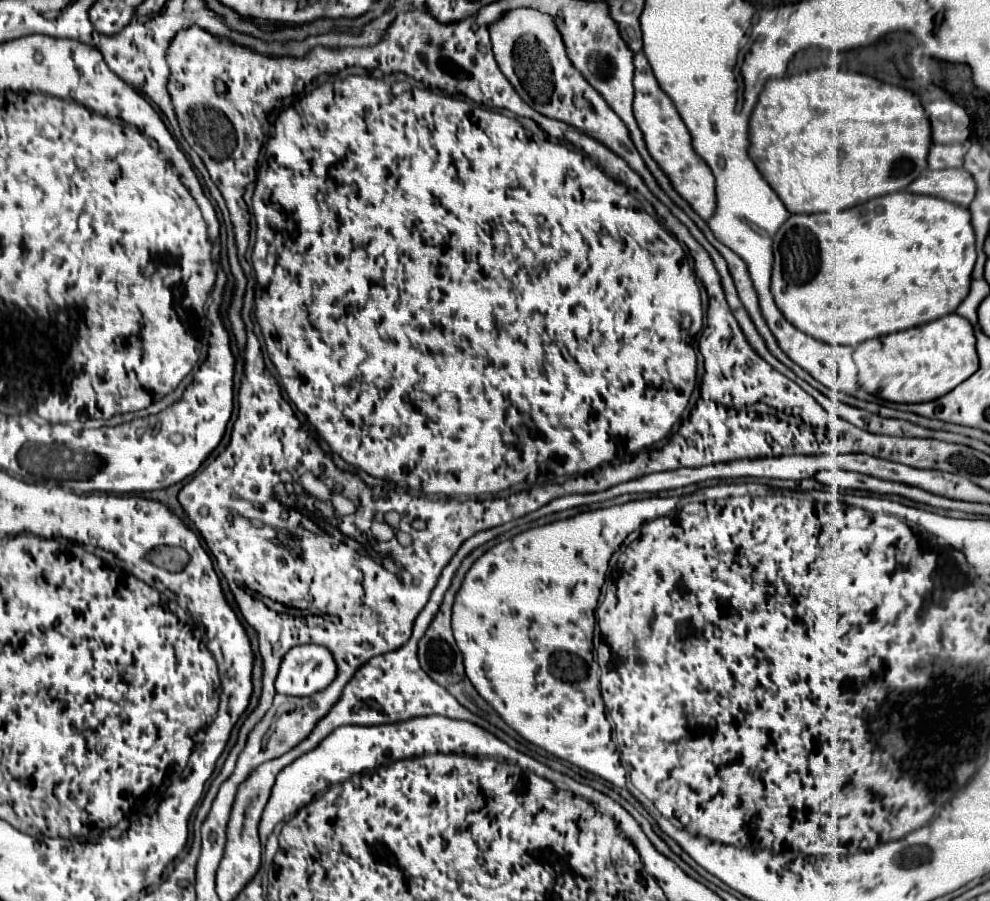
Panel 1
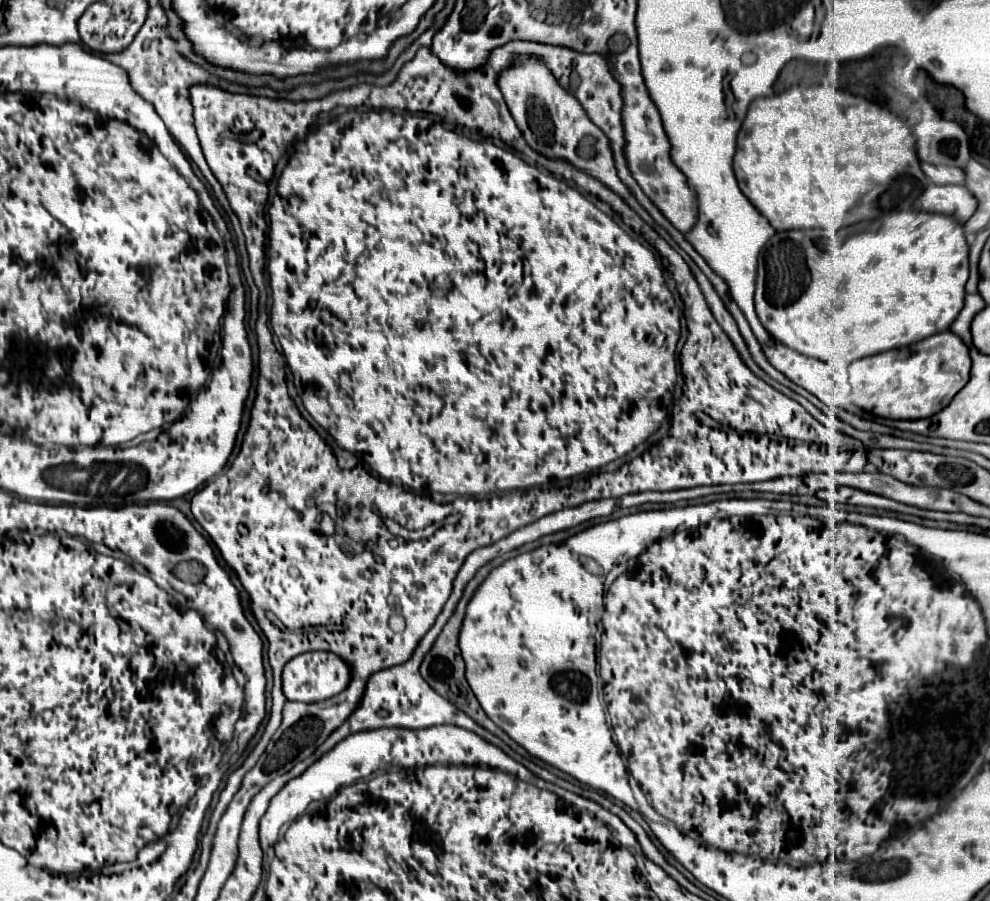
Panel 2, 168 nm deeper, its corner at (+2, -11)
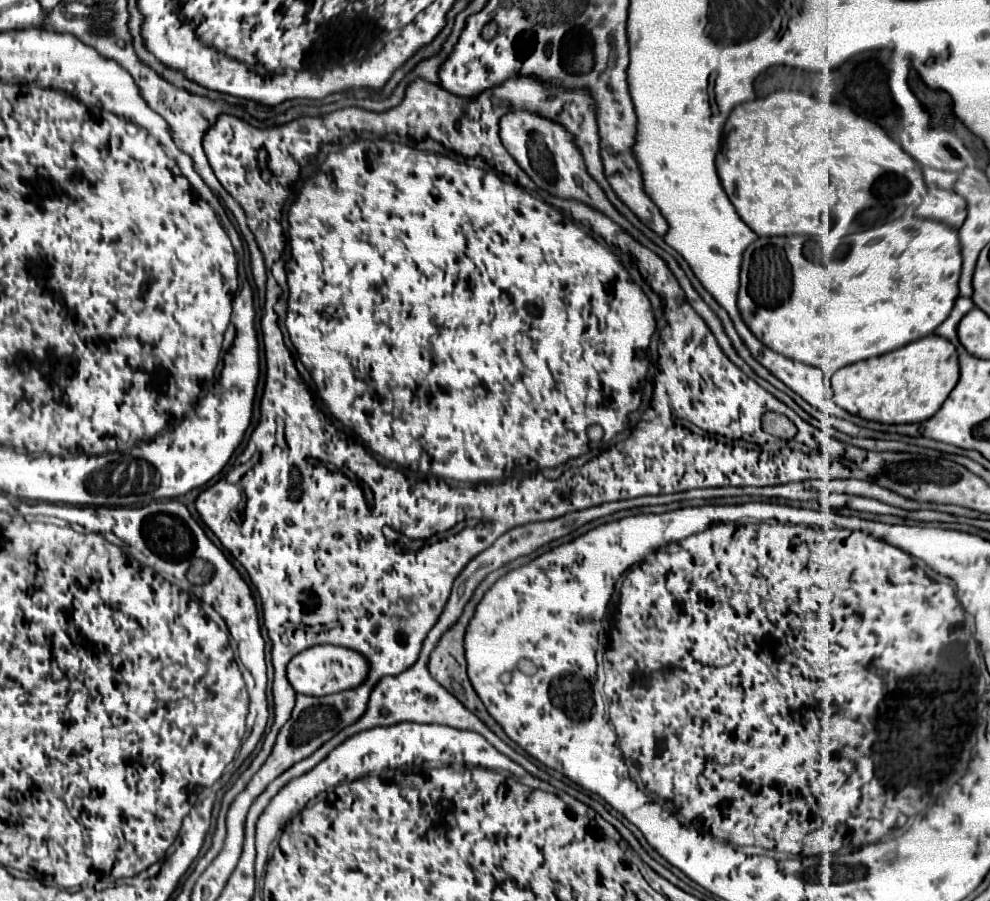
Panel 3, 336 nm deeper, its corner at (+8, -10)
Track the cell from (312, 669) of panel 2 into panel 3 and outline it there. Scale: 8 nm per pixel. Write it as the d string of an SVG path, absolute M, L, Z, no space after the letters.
M312 646L296 654L286 668L286 676L294 692L306 696L328 696L340 690L350 690L364 682L366 672L368 672L368 662L358 652L340 646Z

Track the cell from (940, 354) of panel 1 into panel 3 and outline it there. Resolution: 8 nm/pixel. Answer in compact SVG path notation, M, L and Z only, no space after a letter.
M930 334L884 356L860 360L832 376L834 402L850 414L884 424L914 424L936 414L958 382L958 354L950 340Z

